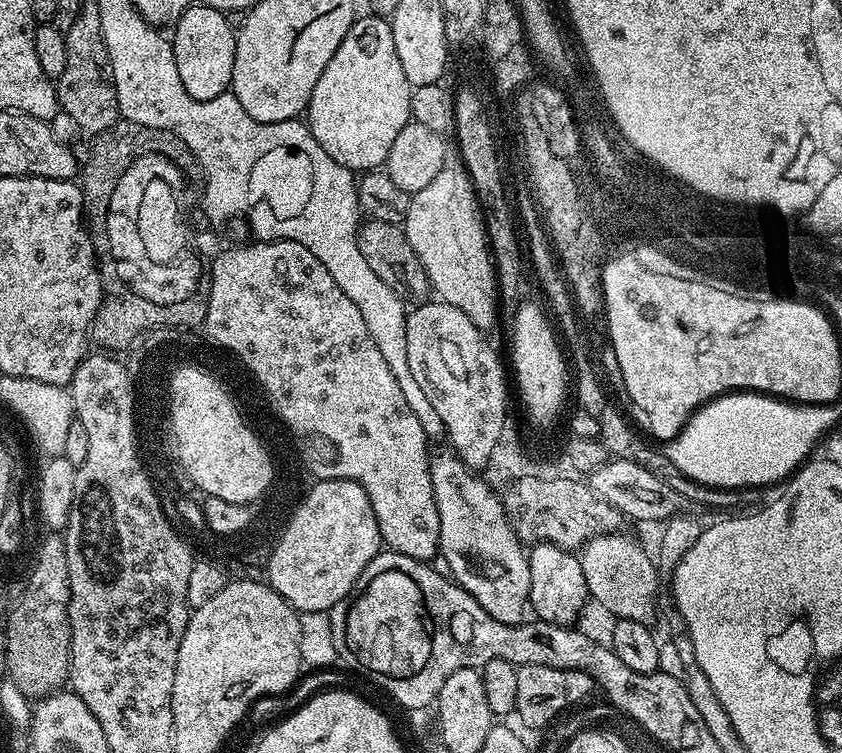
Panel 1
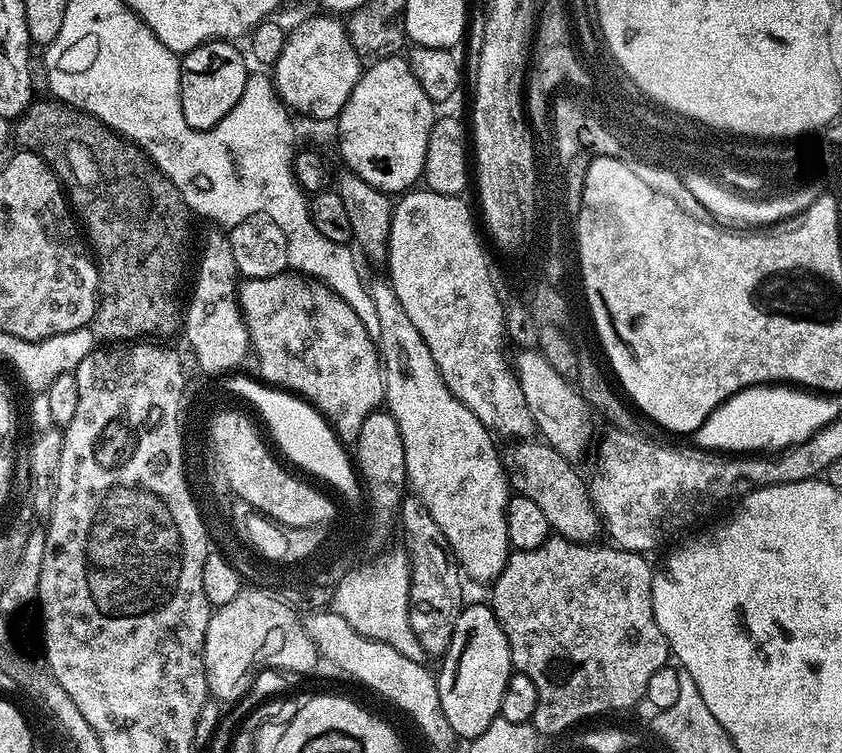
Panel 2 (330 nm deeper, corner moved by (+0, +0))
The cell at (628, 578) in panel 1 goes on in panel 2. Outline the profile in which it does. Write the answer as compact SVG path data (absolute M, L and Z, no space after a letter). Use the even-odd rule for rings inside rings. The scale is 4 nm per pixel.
M532 440L516 442L509 452L503 453L504 471L508 483L519 495L530 498L546 514L549 529L555 535L564 536L579 544L591 544L602 532L600 513L592 503L592 494L586 480L580 477L580 472L573 461L567 460L558 450L550 445Z

